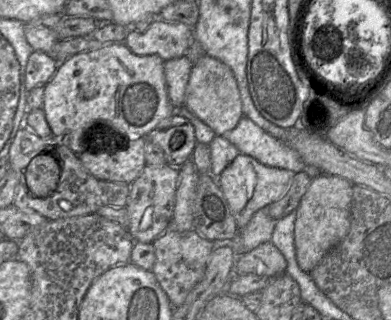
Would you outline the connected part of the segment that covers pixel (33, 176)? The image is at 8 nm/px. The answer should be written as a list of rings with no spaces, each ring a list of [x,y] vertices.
[[[50,154],[34,157],[26,169],[26,181],[33,197],[45,198],[58,186],[61,168]]]

